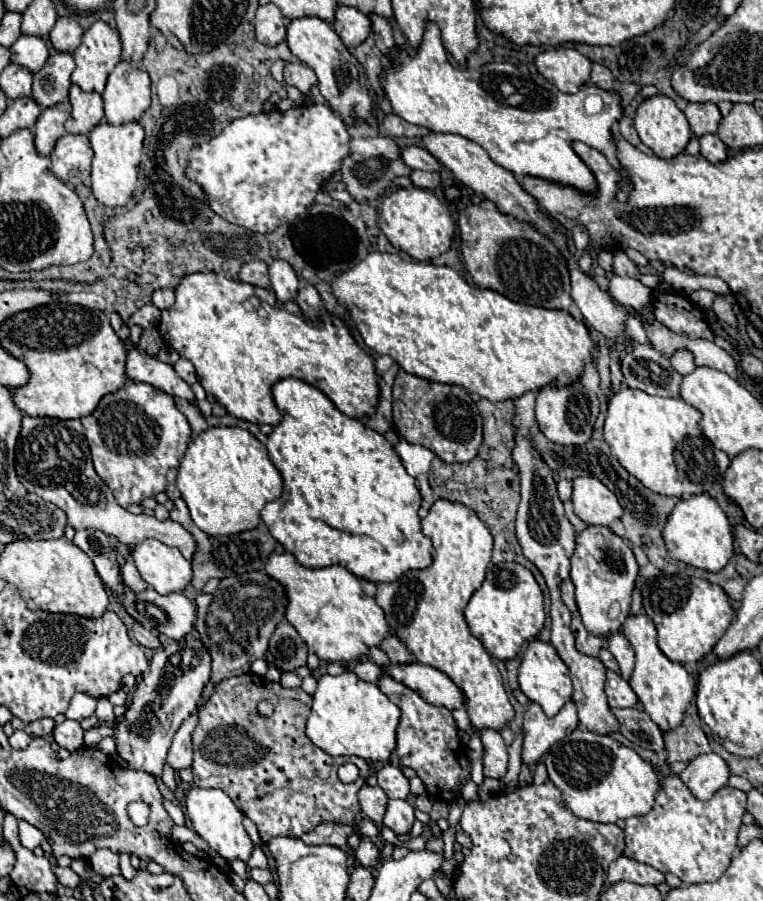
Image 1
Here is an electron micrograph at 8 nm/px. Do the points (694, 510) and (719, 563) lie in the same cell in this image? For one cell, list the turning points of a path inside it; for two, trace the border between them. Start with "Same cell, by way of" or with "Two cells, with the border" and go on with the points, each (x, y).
Same cell, by way of (716, 565)

